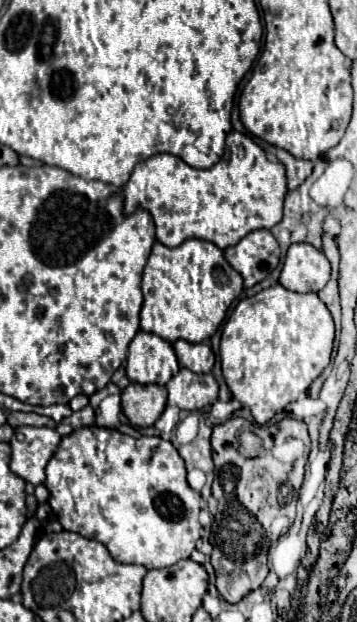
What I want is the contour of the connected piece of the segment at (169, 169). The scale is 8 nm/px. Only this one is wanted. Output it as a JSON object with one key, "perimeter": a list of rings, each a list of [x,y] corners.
{"perimeter":[[[231,132],[227,136],[227,146],[223,158],[207,168],[197,170],[185,164],[173,154],[155,154],[147,160],[141,160],[129,182],[121,188],[123,196],[123,214],[133,214],[135,210],[147,210],[157,228],[157,240],[169,248],[179,246],[189,238],[201,238],[213,242],[221,250],[235,246],[245,234],[259,228],[273,228],[283,218],[283,198],[287,194],[287,176],[281,162],[269,162],[265,152],[245,134]]]}

